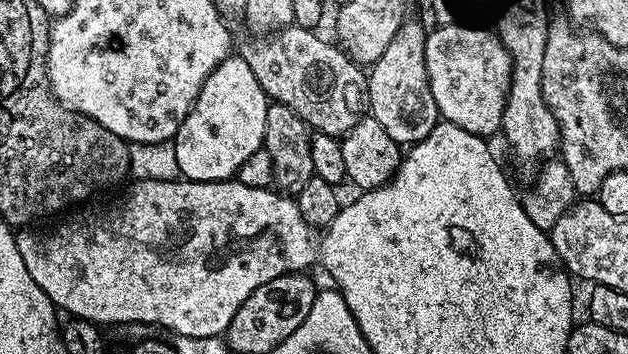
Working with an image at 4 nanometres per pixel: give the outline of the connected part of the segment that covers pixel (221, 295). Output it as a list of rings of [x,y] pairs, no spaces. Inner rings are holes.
[[[177,178],[175,180],[136,180],[133,188],[121,198],[117,204],[109,206],[105,212],[88,212],[77,220],[68,220],[49,232],[39,236],[36,230],[20,230],[16,232],[18,254],[22,254],[22,262],[26,262],[26,270],[30,270],[30,278],[42,286],[42,290],[56,305],[61,313],[77,320],[88,320],[91,324],[107,326],[107,324],[157,324],[160,328],[172,332],[176,336],[190,338],[223,337],[227,333],[234,314],[238,314],[238,306],[258,290],[258,286],[266,286],[266,282],[274,282],[274,278],[282,278],[288,272],[301,271],[300,256],[308,256],[312,252],[313,225],[302,218],[302,210],[298,210],[295,199],[291,195],[277,192],[272,188],[255,188],[240,183],[239,179],[215,180],[214,182],[198,182]]]

